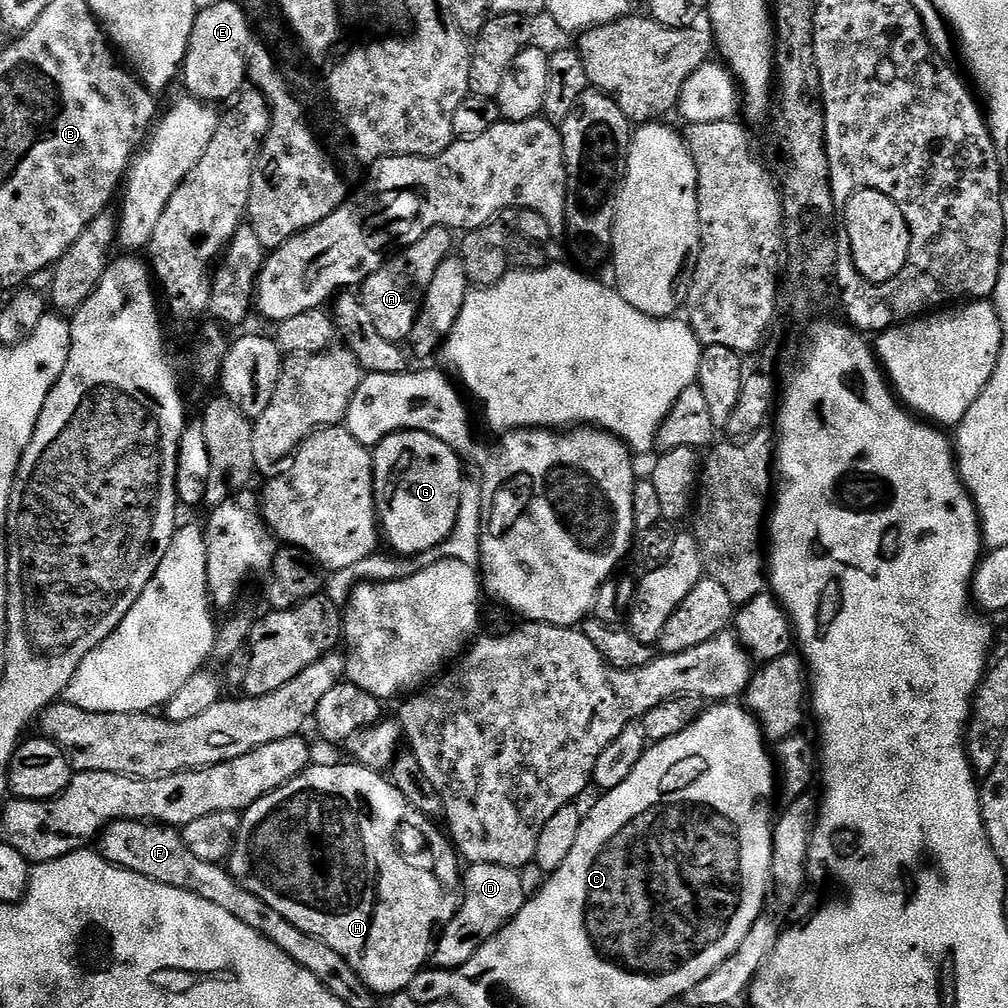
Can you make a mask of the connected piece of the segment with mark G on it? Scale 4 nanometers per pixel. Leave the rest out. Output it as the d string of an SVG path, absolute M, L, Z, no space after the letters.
M396 432L392 436L385 438L382 443L375 445L374 455L372 458L372 469L374 470L374 478L376 479L376 491L379 499L376 502L376 514L380 521L380 531L387 546L393 553L398 556L414 556L422 554L423 551L431 548L437 549L443 540L447 540L452 532L457 531L456 523L459 520L459 514L462 511L460 499L464 496L464 472L460 469L462 463L461 457L450 446L446 446L446 442L442 442L438 438L434 438L425 432Z

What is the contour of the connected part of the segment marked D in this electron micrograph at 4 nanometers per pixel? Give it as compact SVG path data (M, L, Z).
M468 864L462 876L462 899L456 916L443 925L435 941L431 959L438 968L458 968L494 934L502 931L519 914L526 899L524 880L515 868L493 864Z

